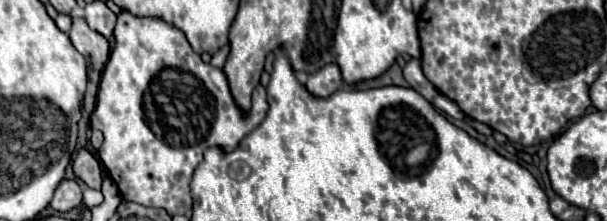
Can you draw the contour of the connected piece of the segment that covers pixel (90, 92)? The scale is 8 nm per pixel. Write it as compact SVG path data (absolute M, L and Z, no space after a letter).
M75 17L73 27L69 31L69 39L75 45L75 49L87 59L87 73L89 73L89 85L85 91L83 109L85 113L91 113L95 109L97 99L97 87L101 79L101 71L105 67L105 61L109 59L109 41L93 31L85 19Z

